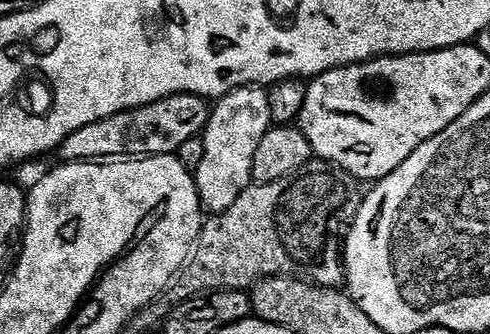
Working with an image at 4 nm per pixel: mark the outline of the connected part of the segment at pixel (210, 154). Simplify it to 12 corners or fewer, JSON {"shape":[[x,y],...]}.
{"shape":[[264,88],[212,106],[203,164],[253,165],[269,132]]}

